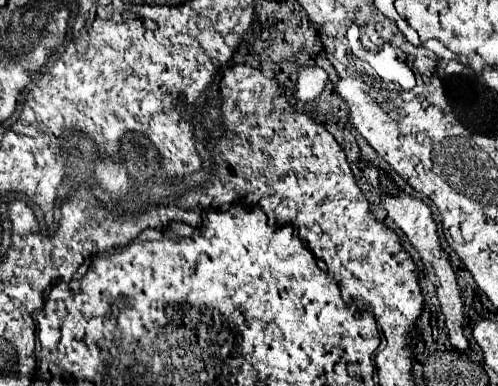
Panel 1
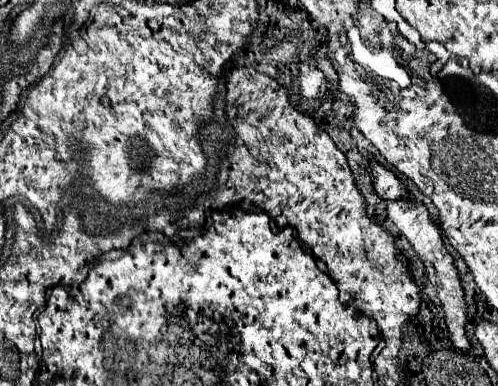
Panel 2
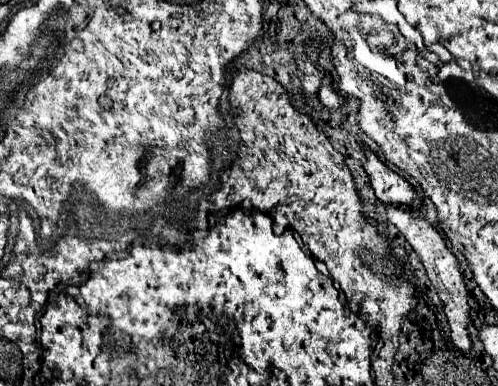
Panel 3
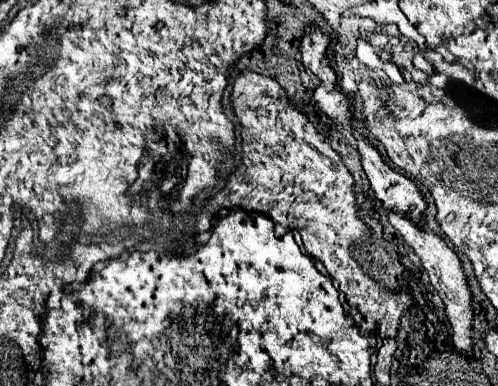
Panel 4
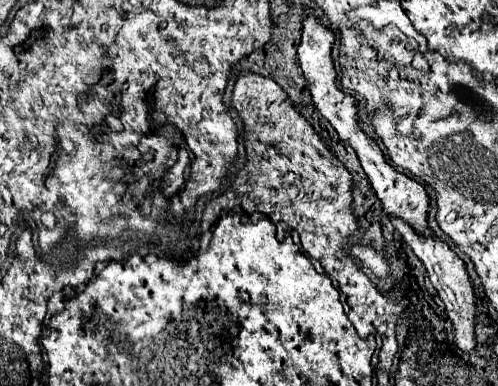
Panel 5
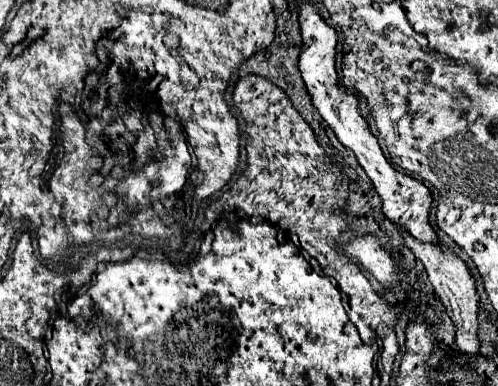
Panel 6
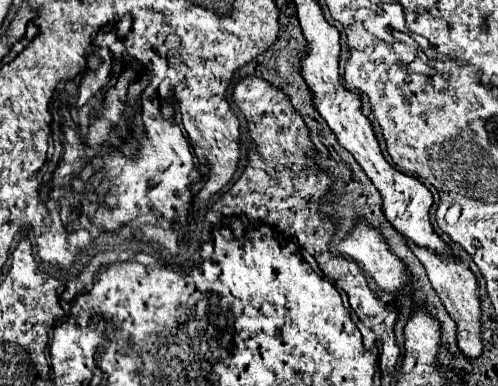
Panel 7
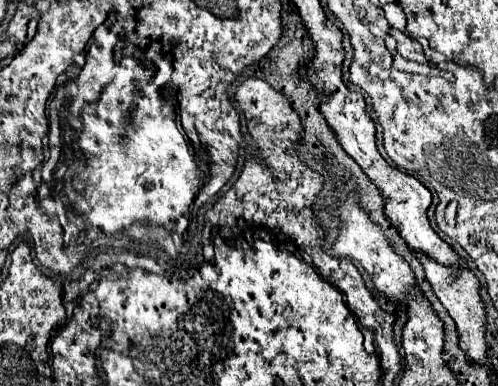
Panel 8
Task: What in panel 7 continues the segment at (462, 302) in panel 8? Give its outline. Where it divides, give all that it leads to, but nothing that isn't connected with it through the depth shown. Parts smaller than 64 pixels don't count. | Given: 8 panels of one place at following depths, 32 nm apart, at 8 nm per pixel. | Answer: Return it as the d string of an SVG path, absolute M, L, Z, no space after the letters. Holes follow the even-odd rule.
M408 242L410 250L414 252L414 256L424 264L426 274L430 284L434 286L436 294L440 296L446 312L450 314L450 318L456 322L458 334L456 334L456 342L458 348L470 356L470 358L478 358L482 354L482 338L480 338L480 298L478 298L478 284L476 284L476 276L470 272L470 268L456 256L450 258L442 258L438 254L434 254L430 248L422 248L416 246L412 242Z

